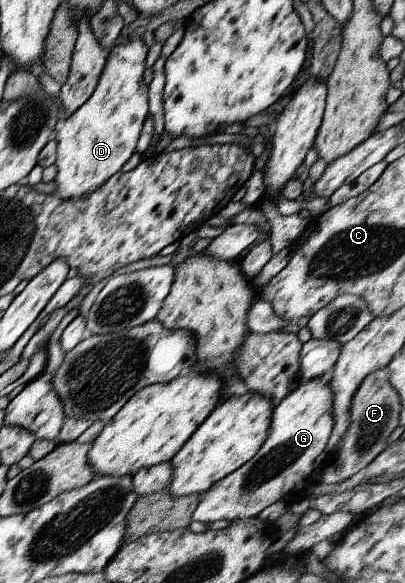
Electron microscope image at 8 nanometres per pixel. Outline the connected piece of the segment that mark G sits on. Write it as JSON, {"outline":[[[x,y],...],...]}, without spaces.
{"outline":[[[310,378],[308,381],[298,382],[294,390],[284,399],[281,399],[274,408],[268,437],[260,446],[256,455],[253,455],[250,461],[247,461],[242,467],[239,467],[224,479],[217,481],[202,495],[198,507],[191,515],[191,521],[198,521],[198,523],[203,521],[208,524],[212,523],[212,521],[222,521],[222,519],[229,522],[244,518],[255,520],[257,515],[264,511],[268,505],[280,501],[286,493],[301,489],[304,480],[315,471],[314,461],[316,461],[316,457],[327,449],[334,422],[331,385],[328,382],[322,383],[320,378]]]}

